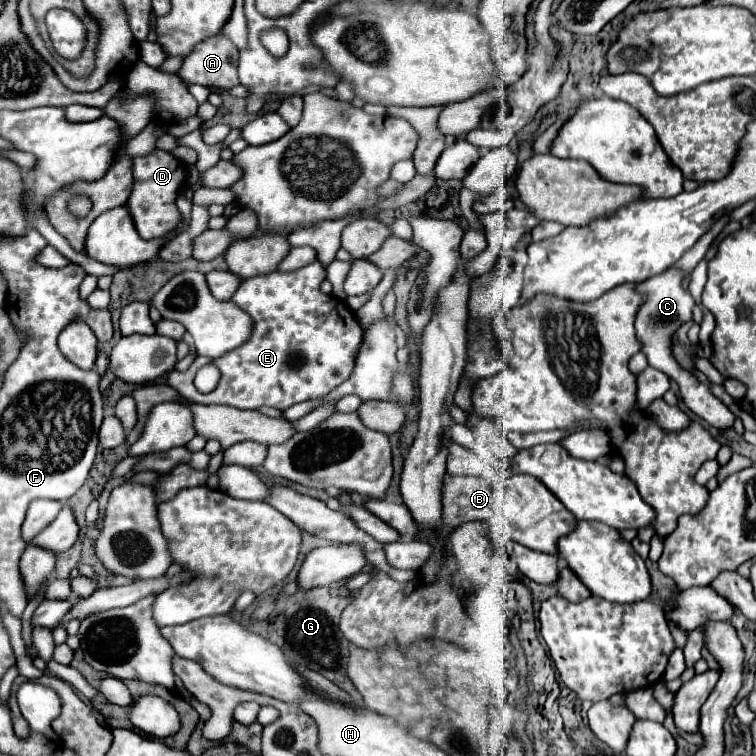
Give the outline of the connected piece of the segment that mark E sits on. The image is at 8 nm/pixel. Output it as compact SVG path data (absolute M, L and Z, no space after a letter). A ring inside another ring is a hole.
M319 262L295 272L271 272L243 280L231 300L253 318L249 342L215 360L197 356L187 372L169 372L167 384L199 404L227 404L249 410L261 406L287 410L297 402L329 394L349 378L363 332L343 300L319 290L323 280L325 268ZM205 364L215 364L221 372L219 386L209 394L197 392L193 384L195 372Z

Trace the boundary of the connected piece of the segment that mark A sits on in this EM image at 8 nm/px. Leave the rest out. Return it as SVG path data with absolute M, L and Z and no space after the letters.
M213 36L199 42L185 58L179 76L195 80L207 88L233 88L237 78L237 48L225 36Z

